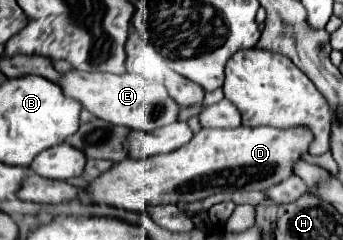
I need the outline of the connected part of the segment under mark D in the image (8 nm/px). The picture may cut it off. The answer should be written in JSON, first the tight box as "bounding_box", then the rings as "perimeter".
{"bounding_box":[82,126,314,212],"perimeter":[[[240,126],[234,130],[198,132],[182,148],[150,158],[126,158],[96,178],[82,200],[110,204],[124,210],[144,212],[148,204],[186,204],[204,200],[218,192],[268,190],[294,174],[294,164],[308,152],[314,136],[310,128],[270,128]]]}

